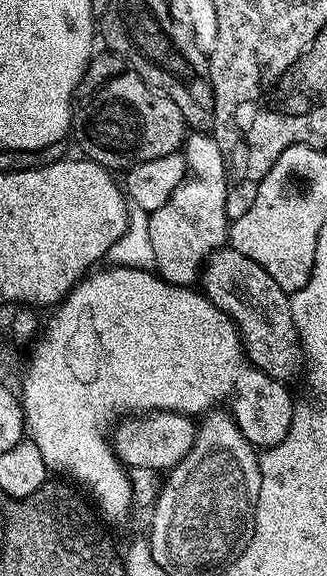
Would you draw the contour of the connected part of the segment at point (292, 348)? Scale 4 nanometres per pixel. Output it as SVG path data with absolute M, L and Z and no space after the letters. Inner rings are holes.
M222 247L210 254L209 260L203 267L203 281L204 277L203 291L206 297L234 321L242 337L246 358L262 372L280 380L285 381L287 377L293 376L295 373L293 367L298 362L302 362L303 350L297 328L294 327L294 316L291 315L290 294L283 291L279 283L276 283L275 279L272 279L259 263L248 259L232 247Z

